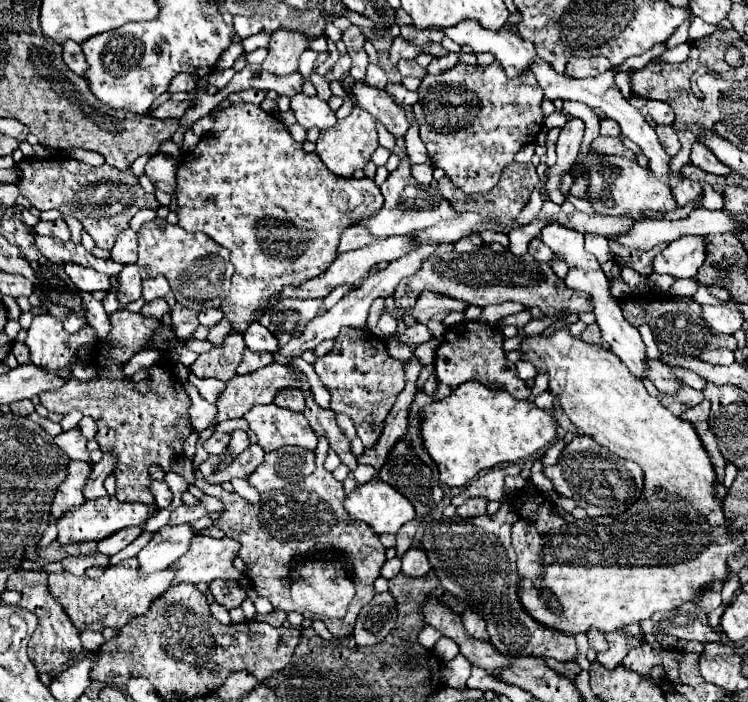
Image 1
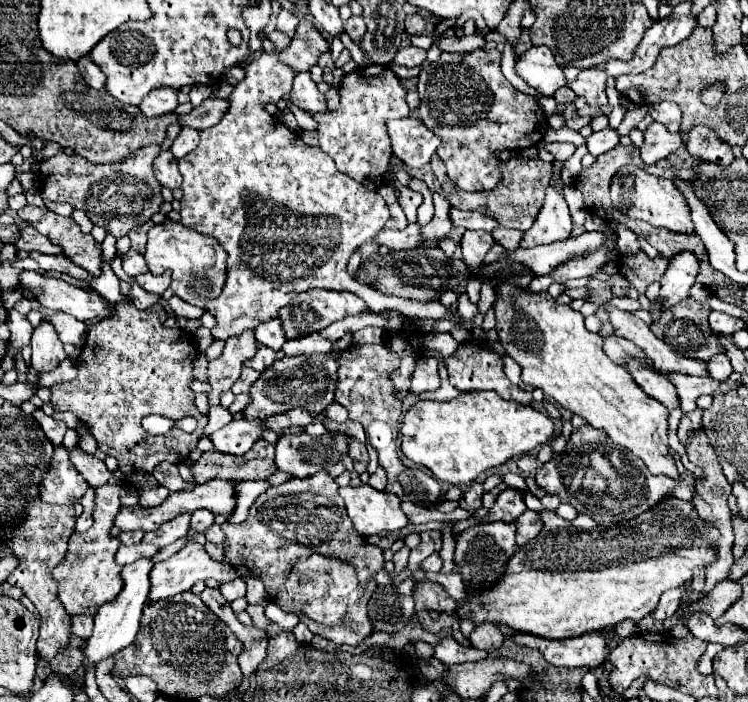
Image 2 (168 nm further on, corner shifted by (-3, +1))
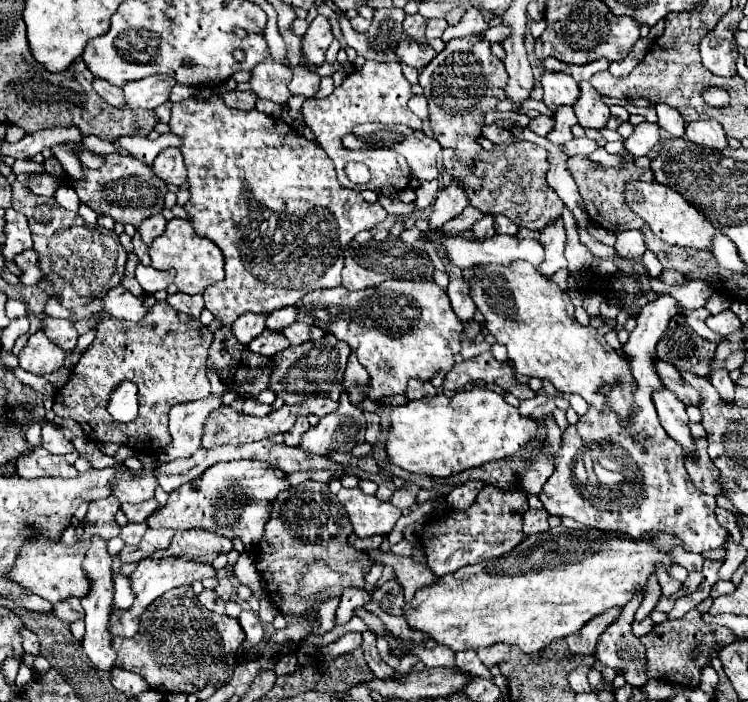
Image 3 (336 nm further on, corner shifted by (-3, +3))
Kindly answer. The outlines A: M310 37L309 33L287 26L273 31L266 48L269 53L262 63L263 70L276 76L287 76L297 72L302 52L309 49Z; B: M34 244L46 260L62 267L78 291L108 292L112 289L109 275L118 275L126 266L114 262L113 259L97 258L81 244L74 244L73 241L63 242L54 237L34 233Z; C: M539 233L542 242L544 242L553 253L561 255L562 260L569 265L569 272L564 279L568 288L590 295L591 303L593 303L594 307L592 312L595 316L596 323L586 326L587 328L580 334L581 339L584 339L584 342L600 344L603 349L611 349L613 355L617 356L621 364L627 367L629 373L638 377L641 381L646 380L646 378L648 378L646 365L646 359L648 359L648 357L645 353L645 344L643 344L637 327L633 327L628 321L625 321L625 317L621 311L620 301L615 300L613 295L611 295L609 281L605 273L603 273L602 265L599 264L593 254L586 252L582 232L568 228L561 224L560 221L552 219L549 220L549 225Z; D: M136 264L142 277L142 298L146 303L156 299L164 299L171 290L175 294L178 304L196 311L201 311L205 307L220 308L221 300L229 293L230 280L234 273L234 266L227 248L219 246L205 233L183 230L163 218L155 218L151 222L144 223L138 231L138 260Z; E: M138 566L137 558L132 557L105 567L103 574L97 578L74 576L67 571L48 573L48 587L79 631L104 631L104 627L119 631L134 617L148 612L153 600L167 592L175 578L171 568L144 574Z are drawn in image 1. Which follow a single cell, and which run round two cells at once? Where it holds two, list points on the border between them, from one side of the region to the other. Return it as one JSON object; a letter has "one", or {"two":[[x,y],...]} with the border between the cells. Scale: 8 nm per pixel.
{"A":"one","B":{"two":[[60,265],[63,262],[74,262],[85,267],[97,269],[108,275]]},"C":{"two":[[596,322],[601,339],[609,347]]},"D":{"two":[[142,279],[161,274],[168,282],[170,289]]},"E":"one"}

